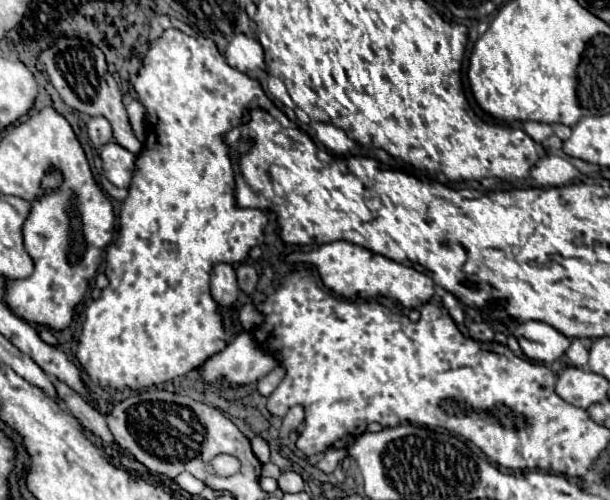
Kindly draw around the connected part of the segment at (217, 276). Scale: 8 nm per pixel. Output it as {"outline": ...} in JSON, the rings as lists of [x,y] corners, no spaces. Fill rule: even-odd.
{"outline":[[[217,264],[211,272],[211,296],[221,308],[231,310],[239,296],[235,268],[231,264]]]}

